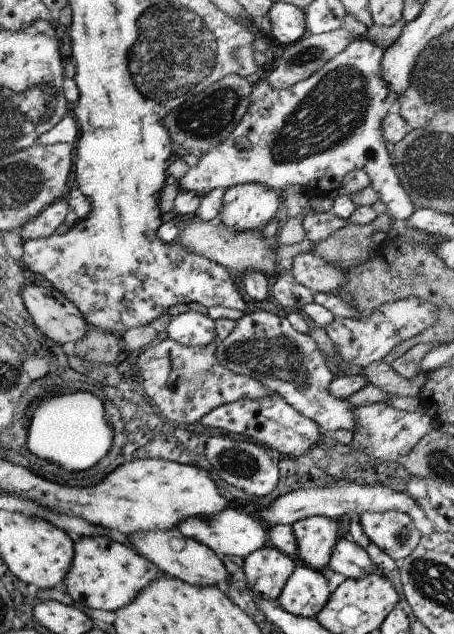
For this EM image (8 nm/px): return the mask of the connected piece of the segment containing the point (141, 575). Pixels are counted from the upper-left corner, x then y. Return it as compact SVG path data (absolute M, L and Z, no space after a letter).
M105 536L81 538L76 544L76 558L72 568L65 574L62 587L74 602L82 608L116 611L131 604L161 574L159 568L128 547L125 541L111 540Z

